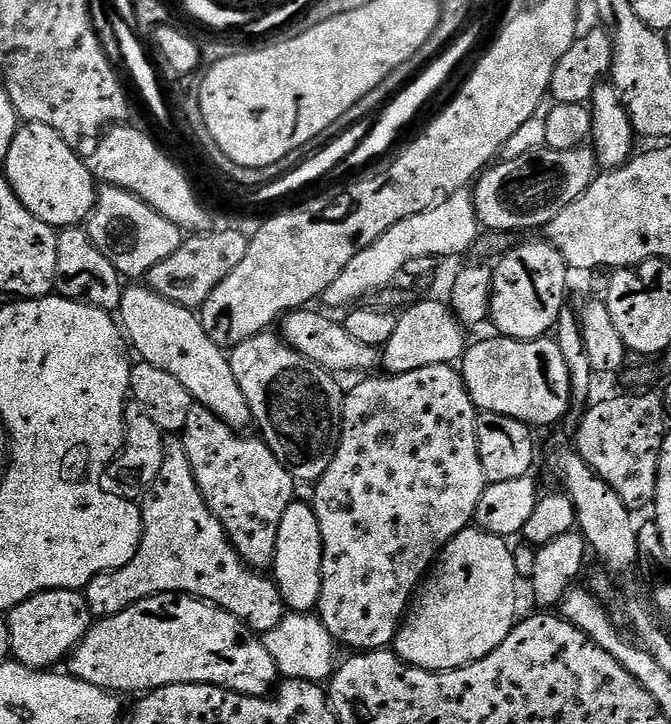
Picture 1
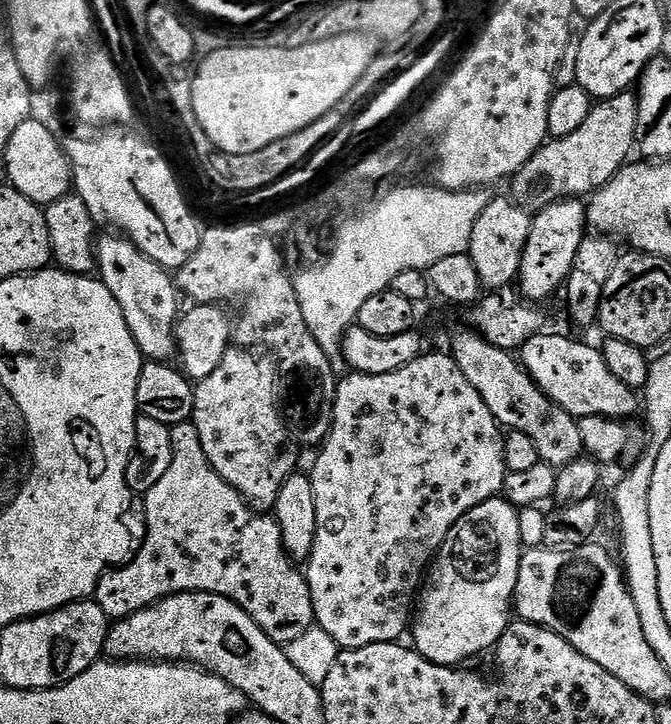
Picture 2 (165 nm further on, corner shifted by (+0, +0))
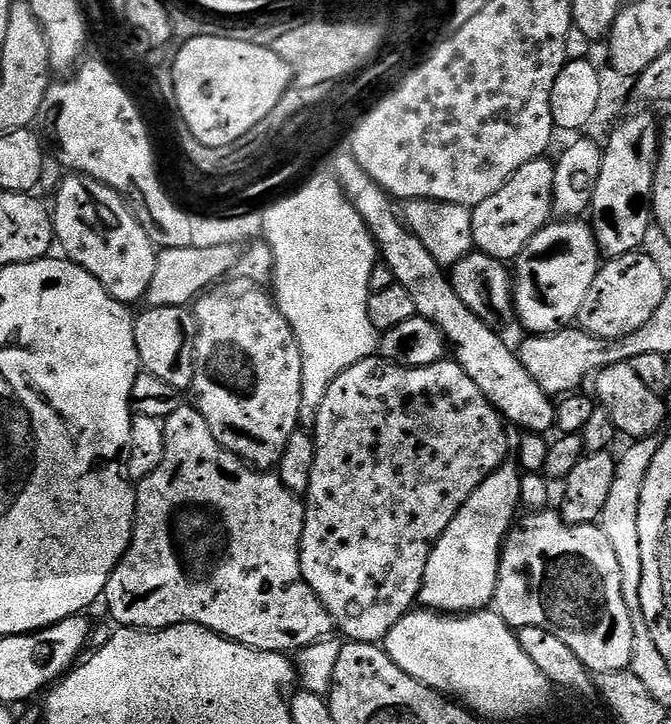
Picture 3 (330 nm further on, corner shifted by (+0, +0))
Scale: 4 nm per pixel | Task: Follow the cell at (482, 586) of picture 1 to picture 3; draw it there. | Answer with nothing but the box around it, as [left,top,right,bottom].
[419,462,521,614]

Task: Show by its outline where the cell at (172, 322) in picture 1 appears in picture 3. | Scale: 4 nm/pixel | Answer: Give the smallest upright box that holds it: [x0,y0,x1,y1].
[51,174,156,306]

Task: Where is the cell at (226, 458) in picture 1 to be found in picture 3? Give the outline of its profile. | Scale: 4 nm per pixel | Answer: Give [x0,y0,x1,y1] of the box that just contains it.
[190,290,302,470]

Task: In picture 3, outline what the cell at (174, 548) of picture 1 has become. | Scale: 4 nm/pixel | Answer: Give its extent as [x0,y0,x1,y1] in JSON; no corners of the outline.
[103,406,334,654]

